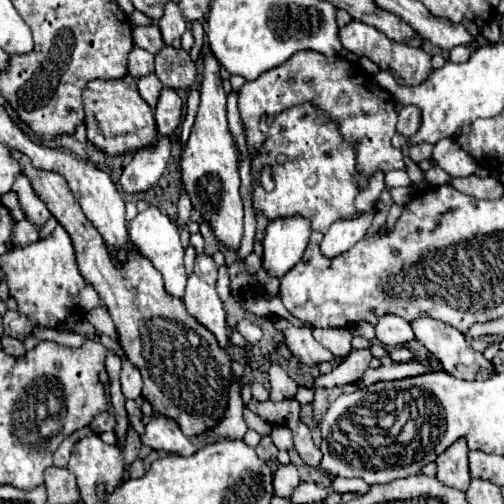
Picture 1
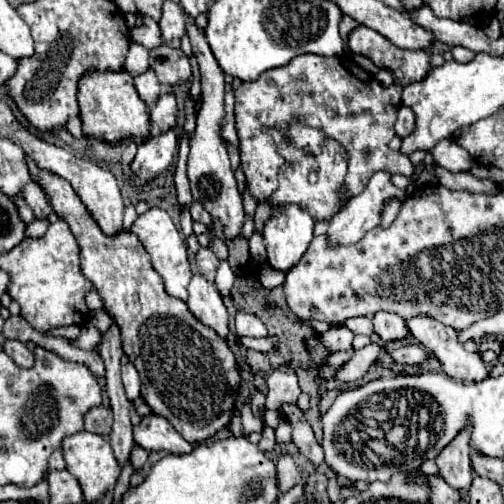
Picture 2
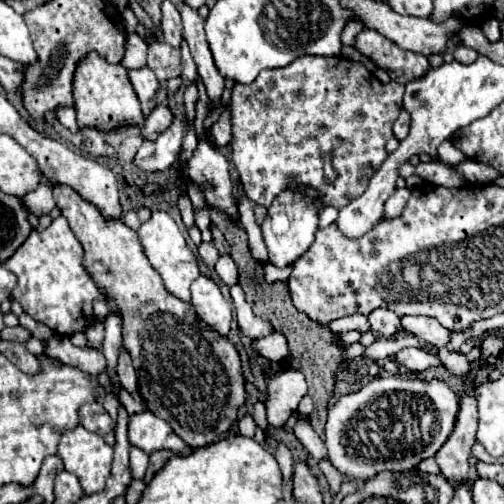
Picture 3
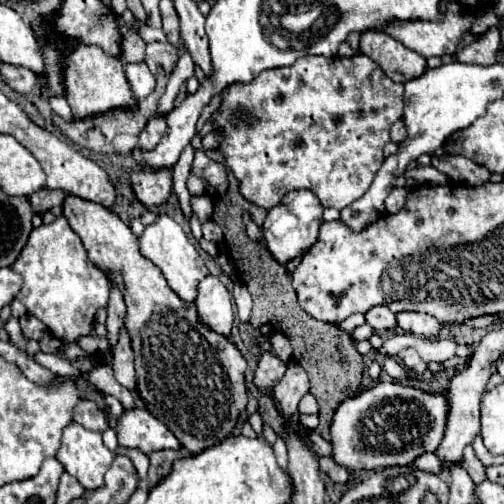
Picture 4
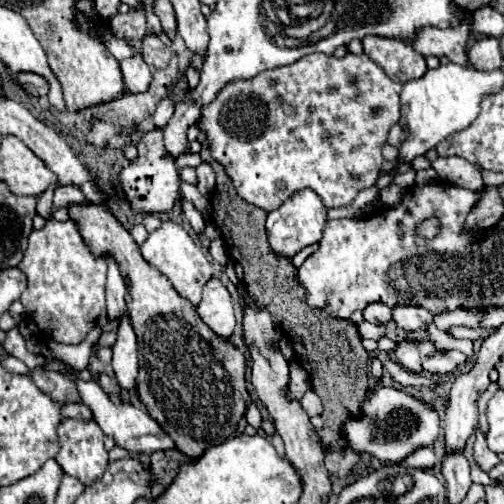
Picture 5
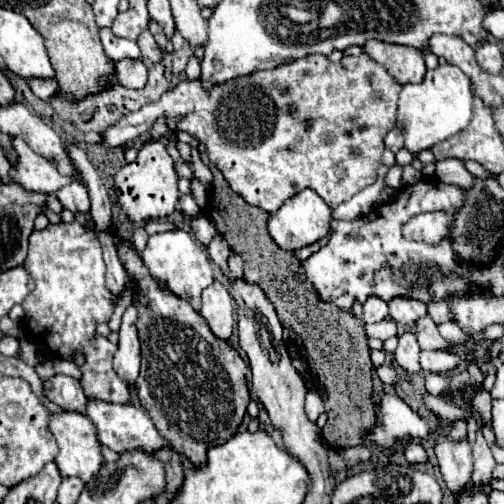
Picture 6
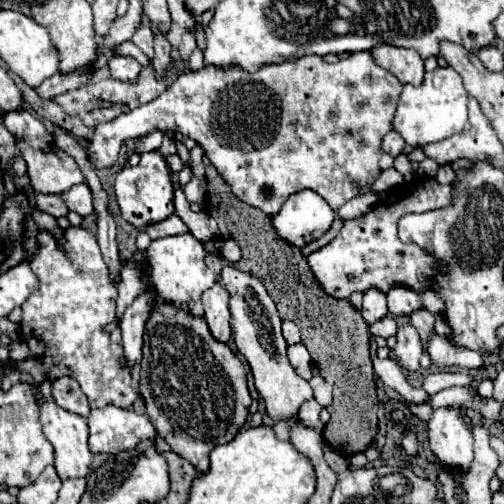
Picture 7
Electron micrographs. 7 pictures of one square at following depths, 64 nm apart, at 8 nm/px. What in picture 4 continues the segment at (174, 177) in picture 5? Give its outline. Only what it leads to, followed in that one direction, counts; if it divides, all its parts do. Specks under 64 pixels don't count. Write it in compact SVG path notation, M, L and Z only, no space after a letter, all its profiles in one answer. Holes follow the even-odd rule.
M164 116L150 118L146 128L140 132L140 148L142 150L152 150L160 142L164 130L166 130L166 118ZM144 168L144 172L132 172L130 182L134 186L136 198L144 206L158 206L158 204L164 204L170 196L172 170L168 170L168 168L162 168L162 170Z

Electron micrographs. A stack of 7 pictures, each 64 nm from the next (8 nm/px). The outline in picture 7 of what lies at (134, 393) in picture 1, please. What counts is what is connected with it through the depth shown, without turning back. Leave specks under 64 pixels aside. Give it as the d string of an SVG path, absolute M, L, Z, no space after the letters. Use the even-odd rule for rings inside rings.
M154 292L140 294L124 312L120 320L122 330L122 348L124 348L124 366L134 368L142 356L142 332L144 322L150 314L150 304L156 300Z

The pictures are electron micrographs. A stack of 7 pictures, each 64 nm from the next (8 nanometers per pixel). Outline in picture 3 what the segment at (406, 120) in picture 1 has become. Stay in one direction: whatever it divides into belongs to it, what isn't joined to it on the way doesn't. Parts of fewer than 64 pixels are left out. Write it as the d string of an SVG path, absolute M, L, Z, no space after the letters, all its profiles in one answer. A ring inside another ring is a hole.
M402 110L400 116L398 116L398 120L394 122L394 136L398 140L404 140L408 136L408 130L410 130L410 116L408 116L406 110Z

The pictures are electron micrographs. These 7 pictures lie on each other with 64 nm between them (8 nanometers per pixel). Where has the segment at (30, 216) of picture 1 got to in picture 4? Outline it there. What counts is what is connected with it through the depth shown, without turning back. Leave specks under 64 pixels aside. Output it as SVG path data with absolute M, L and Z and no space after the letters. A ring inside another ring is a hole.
M44 186L40 192L34 192L32 196L28 196L28 200L32 204L32 212L42 216L44 212L48 212L52 208L62 206L62 202L64 202L66 196L68 196L68 192L64 192L64 190L48 190Z

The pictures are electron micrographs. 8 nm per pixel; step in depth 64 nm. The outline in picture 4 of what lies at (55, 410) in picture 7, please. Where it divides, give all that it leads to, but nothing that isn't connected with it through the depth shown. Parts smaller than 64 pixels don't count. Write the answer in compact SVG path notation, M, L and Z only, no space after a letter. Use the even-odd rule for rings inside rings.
M72 422L62 432L62 446L56 458L84 490L96 490L104 486L104 474L110 468L114 454L102 444L100 432L86 430Z

